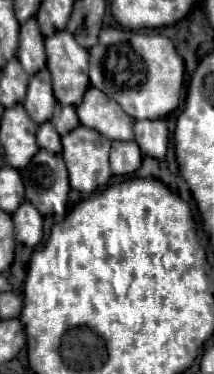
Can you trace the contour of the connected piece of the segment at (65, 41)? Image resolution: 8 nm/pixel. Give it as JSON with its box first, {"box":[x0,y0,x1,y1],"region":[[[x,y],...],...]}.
{"box":[45,31,90,105],"region":[[[56,31],[56,35],[45,39],[45,51],[47,69],[52,73],[52,89],[56,99],[62,105],[80,105],[84,91],[90,87],[88,50],[76,43],[76,39],[68,35],[68,31]]]}

